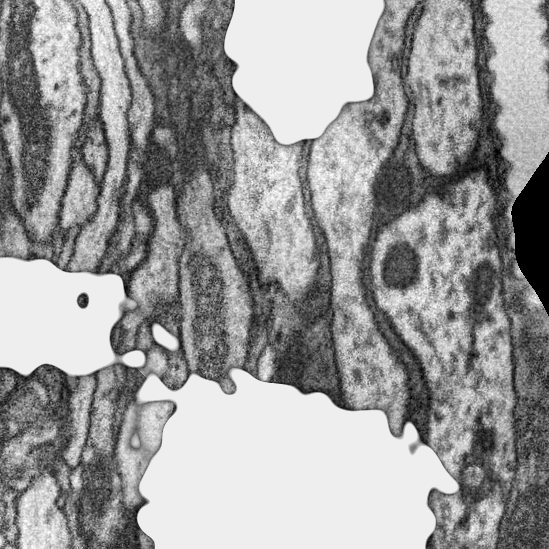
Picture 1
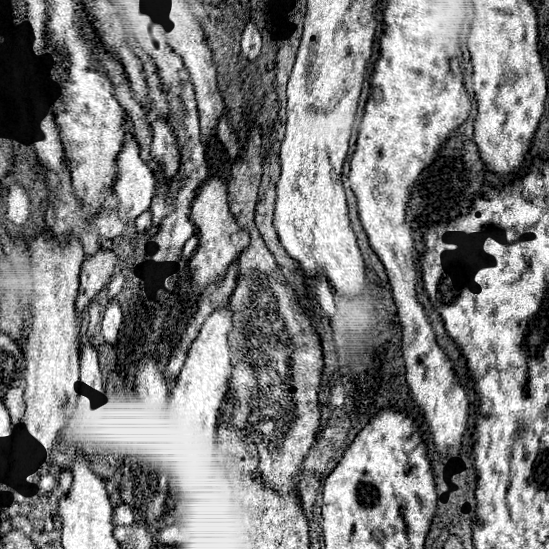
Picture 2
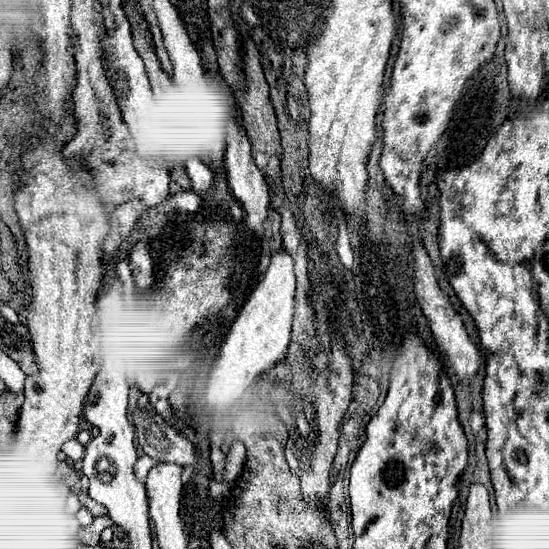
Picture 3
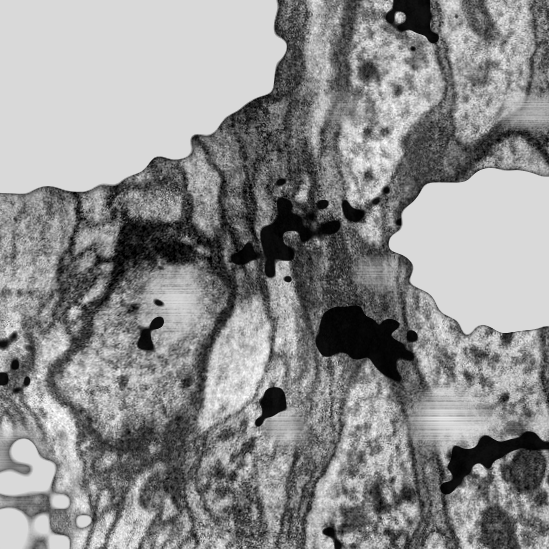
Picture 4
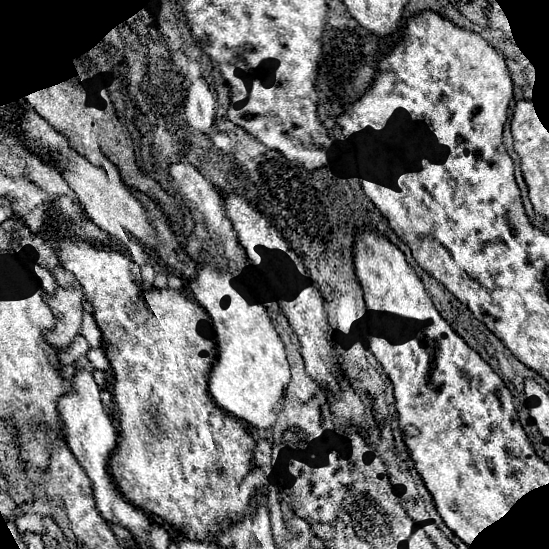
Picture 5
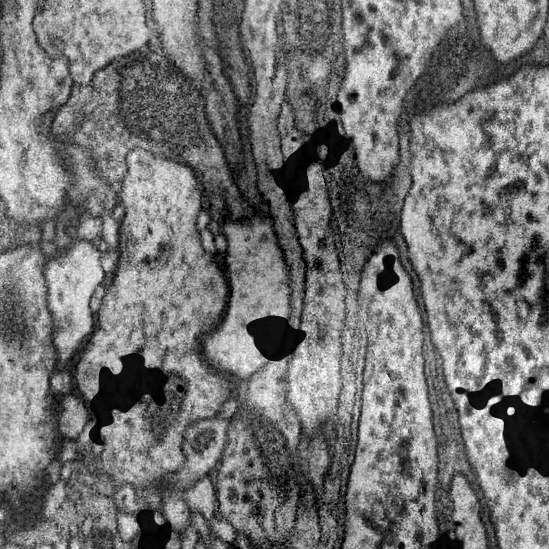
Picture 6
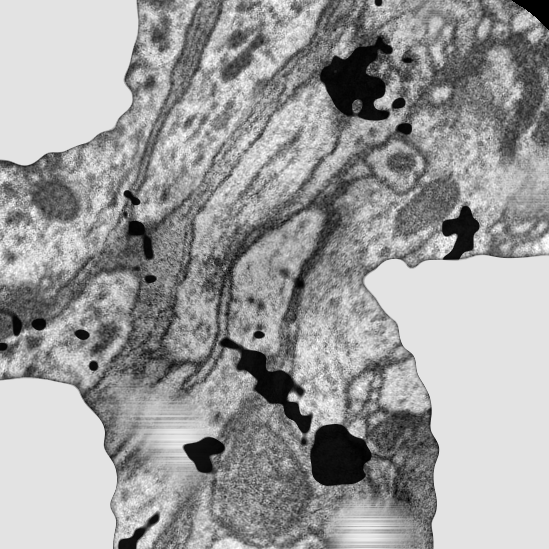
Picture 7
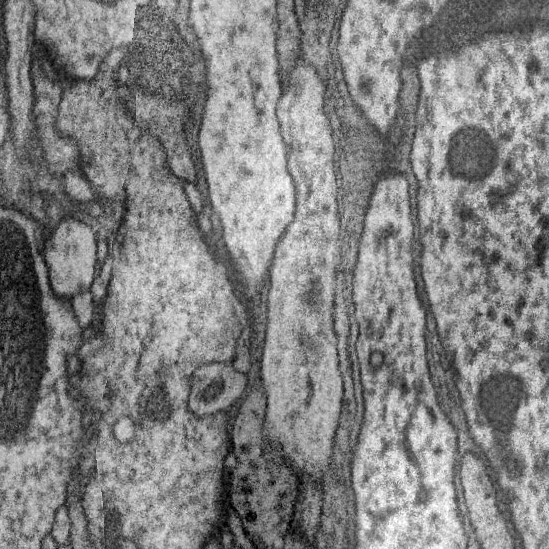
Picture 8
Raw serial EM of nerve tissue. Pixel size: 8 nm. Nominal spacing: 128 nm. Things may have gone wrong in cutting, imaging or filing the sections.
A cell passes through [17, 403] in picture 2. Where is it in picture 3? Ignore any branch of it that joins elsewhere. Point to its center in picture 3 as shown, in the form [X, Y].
[16, 342]

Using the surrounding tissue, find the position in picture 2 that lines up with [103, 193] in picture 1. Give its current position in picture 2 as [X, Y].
[163, 214]

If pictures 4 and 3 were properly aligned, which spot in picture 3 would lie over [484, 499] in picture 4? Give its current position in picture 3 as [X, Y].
[530, 446]

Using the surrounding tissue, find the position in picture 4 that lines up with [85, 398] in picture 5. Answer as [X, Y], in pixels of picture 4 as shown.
[54, 311]

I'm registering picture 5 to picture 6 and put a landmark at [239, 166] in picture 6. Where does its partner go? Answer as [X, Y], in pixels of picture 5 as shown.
[153, 207]

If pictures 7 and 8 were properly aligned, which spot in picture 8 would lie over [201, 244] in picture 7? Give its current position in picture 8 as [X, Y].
[330, 234]

